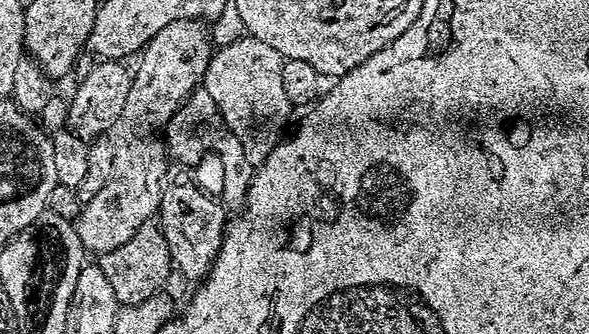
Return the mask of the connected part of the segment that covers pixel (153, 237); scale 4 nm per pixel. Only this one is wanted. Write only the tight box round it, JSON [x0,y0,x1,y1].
[96,222,172,305]

